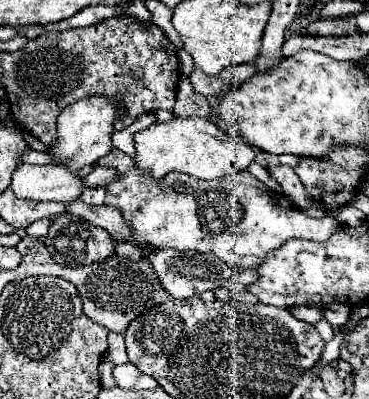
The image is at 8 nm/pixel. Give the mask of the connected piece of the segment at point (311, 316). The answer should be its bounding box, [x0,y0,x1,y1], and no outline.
[290,305,322,325]

